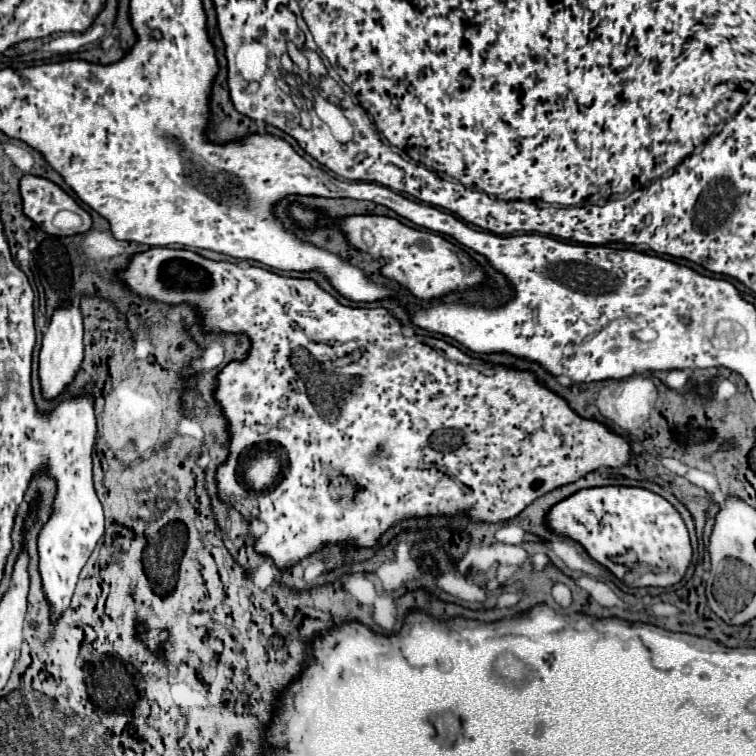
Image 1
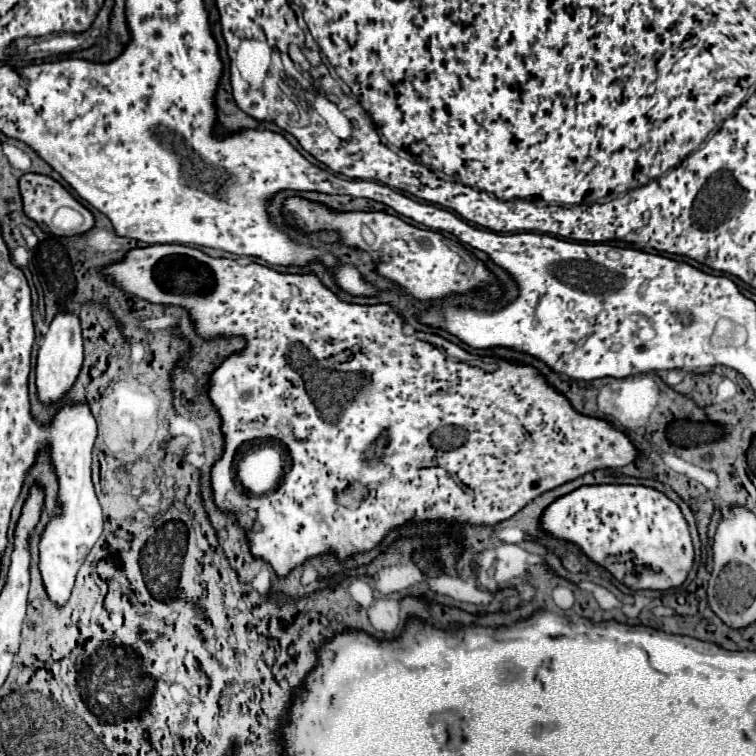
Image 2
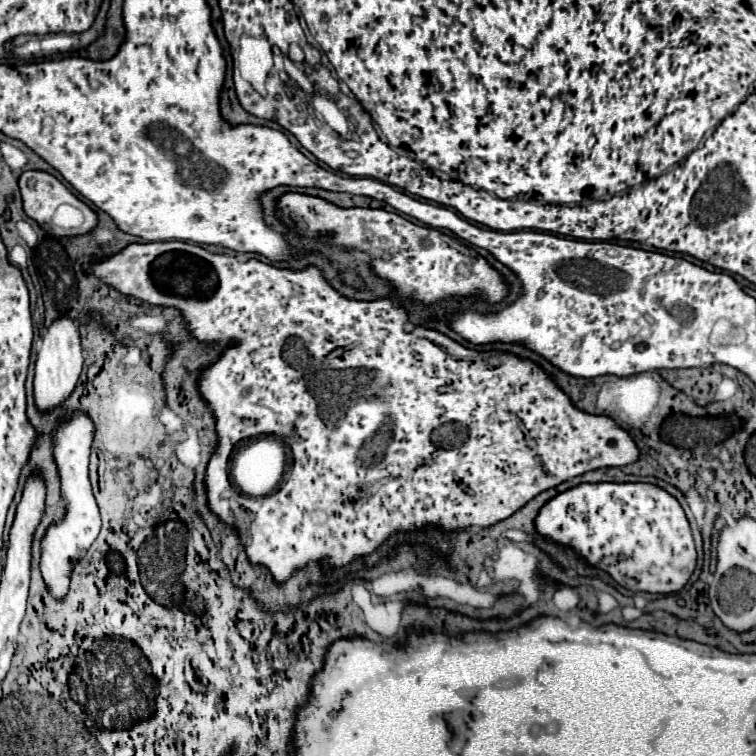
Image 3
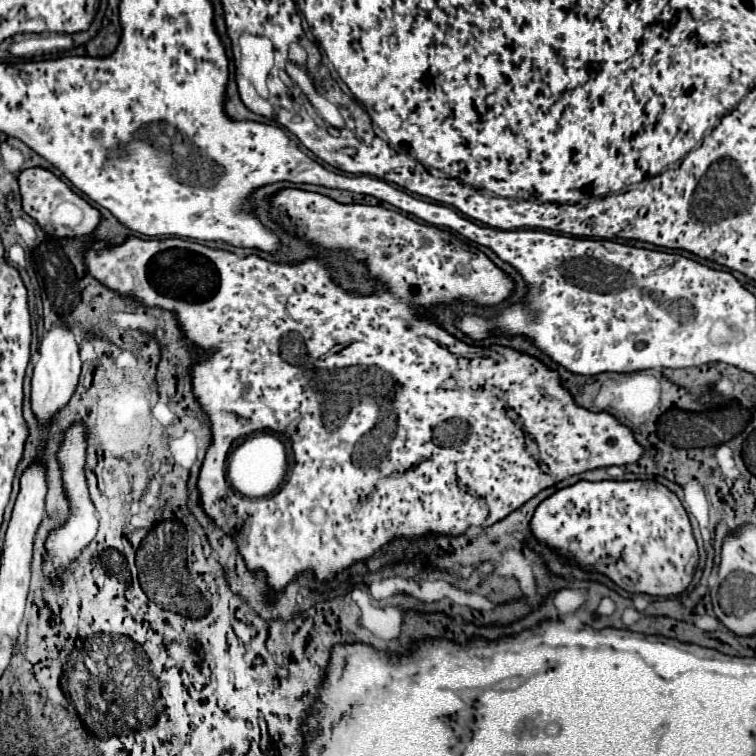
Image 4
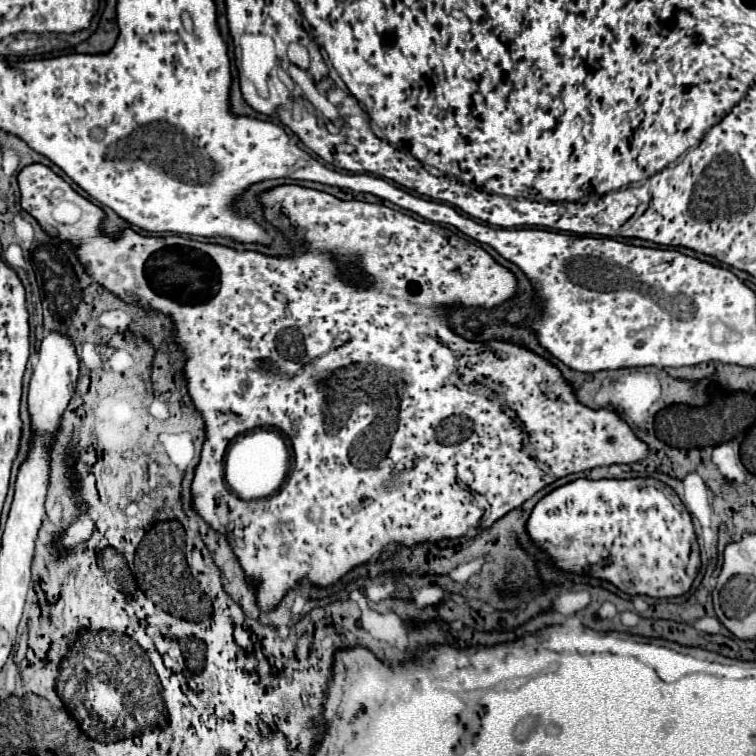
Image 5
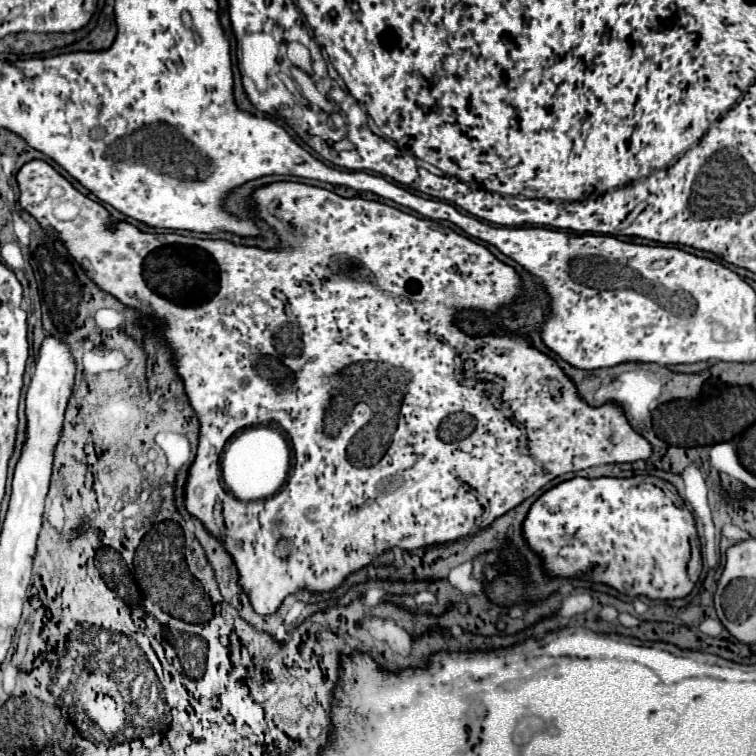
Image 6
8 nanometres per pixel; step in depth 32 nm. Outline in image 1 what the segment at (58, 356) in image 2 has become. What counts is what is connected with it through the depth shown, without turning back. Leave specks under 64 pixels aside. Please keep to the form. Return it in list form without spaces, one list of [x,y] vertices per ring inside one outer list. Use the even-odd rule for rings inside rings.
[[[60,306],[52,314],[52,320],[48,324],[48,330],[42,338],[42,350],[40,350],[40,384],[44,398],[56,398],[76,376],[80,362],[82,362],[82,312],[78,306]]]

